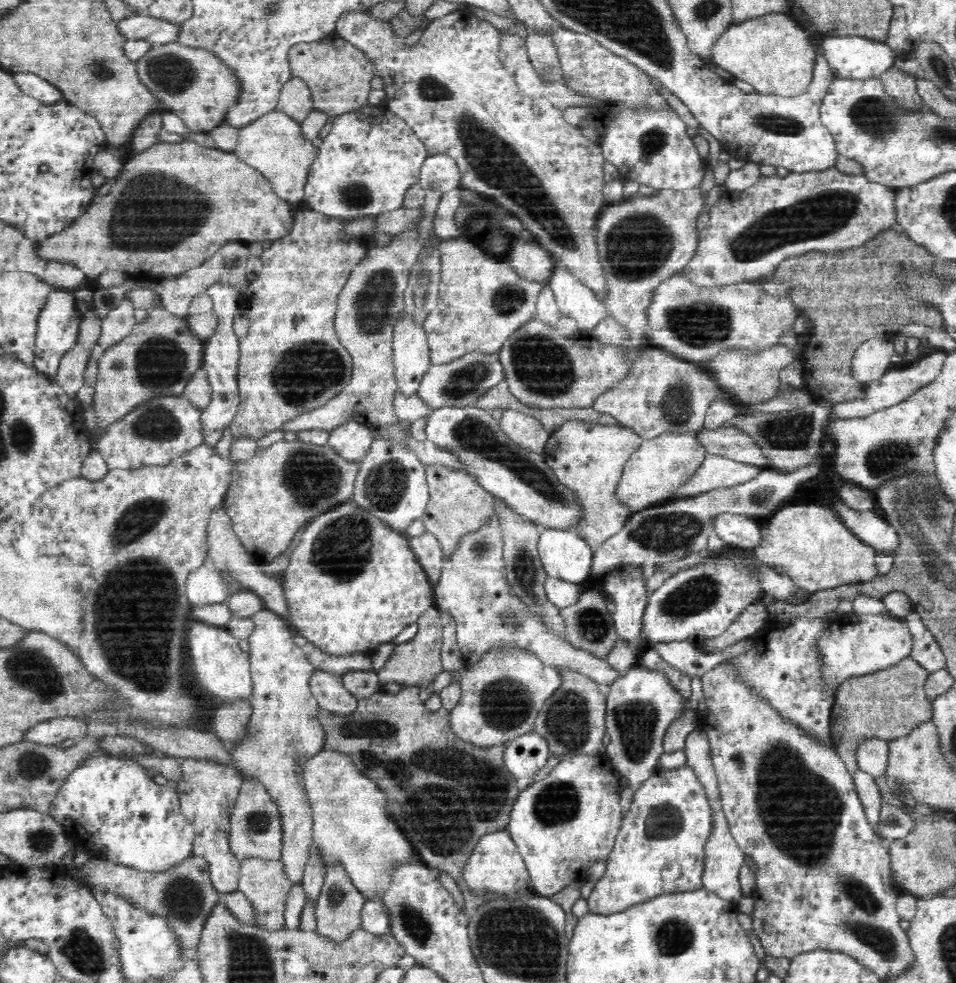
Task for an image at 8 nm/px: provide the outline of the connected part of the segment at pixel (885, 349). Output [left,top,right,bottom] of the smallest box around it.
[852,338,894,384]

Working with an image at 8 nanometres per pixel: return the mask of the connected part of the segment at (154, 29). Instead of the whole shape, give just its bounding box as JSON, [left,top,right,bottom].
[117,14,180,45]

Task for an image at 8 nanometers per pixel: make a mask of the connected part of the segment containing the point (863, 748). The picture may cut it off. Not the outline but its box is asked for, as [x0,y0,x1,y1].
[856,738,888,777]

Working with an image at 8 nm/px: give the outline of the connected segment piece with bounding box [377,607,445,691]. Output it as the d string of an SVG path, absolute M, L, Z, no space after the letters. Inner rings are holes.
M432 607L424 612L416 623L417 633L408 642L397 644L390 658L387 658L386 664L383 664L383 667L377 672L381 684L396 682L401 686L405 686L405 688L424 687L430 691L430 688L427 687L429 681L445 670L441 663L443 635L441 613L435 607Z

